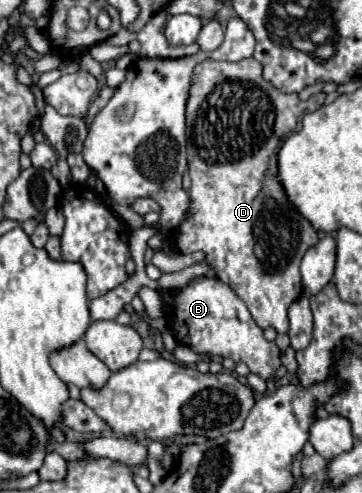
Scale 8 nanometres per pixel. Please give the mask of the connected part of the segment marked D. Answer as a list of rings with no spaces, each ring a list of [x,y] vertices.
[[[248,58],[240,62],[204,60],[198,64],[186,106],[192,218],[186,218],[172,232],[172,238],[182,254],[204,252],[206,264],[214,268],[214,276],[238,294],[238,298],[248,306],[256,324],[260,328],[272,326],[278,334],[288,332],[288,306],[302,294],[300,260],[306,250],[318,242],[318,232],[292,206],[292,202],[286,200],[286,192],[278,182],[278,168],[274,162],[270,162],[270,158],[276,158],[274,152],[282,146],[280,140],[296,132],[298,118],[320,108],[322,100],[324,94],[316,94],[308,102],[300,102],[298,94],[278,92],[262,78],[262,66],[254,58]]]

